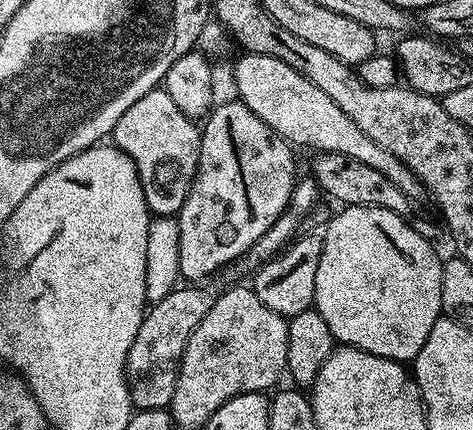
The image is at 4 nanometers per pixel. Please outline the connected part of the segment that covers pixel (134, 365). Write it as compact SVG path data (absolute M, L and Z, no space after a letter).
M215 282L177 286L165 294L161 302L148 307L141 322L141 330L137 330L133 346L129 346L127 359L127 385L131 388L131 403L136 409L167 408L170 405L185 346L193 330L197 330L201 318L209 314L213 302L217 302L217 298L225 291L224 285L211 283Z

